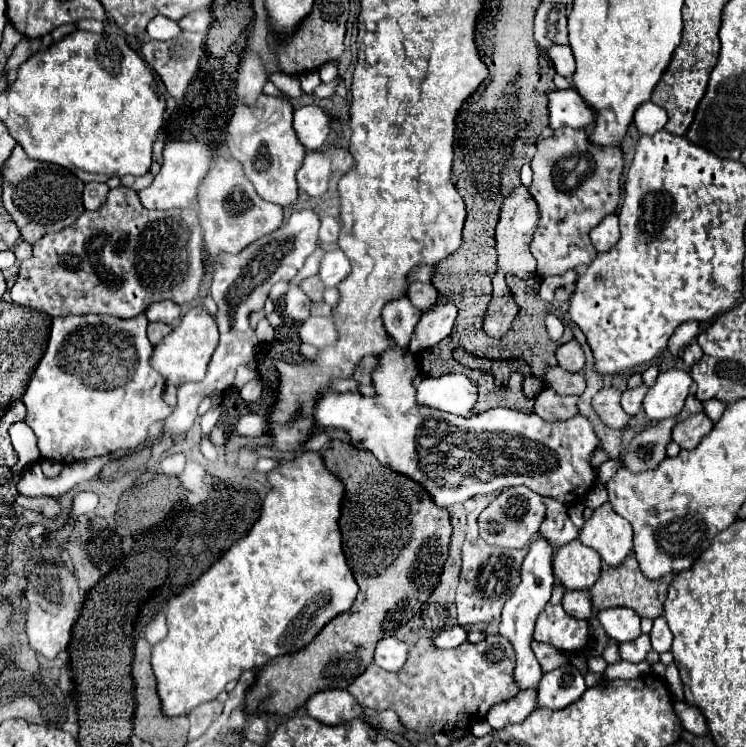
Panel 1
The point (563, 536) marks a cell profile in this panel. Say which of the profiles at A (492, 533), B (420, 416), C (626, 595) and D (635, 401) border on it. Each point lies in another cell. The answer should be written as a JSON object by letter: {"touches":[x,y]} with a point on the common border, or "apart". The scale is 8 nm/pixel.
{"A":{"touches":[544,516]},"B":{"touches":[557,500]},"C":"apart","D":"apart"}

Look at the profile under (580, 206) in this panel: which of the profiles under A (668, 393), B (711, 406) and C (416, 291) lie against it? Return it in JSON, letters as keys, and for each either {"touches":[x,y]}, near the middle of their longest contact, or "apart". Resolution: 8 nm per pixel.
{"A":"apart","B":"apart","C":"apart"}

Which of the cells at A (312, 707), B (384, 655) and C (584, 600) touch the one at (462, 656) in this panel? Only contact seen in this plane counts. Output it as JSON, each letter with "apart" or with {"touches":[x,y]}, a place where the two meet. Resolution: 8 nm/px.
{"A":{"touches":[355,698]},"B":{"touches":[397,669]},"C":"apart"}

